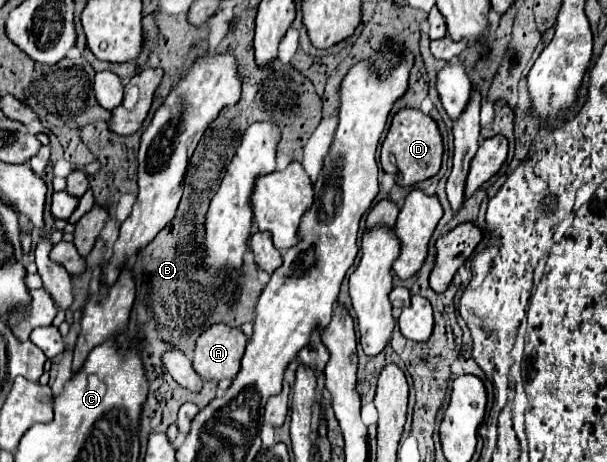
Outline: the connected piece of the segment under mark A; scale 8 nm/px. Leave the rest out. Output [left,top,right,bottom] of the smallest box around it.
[194,325,246,381]

